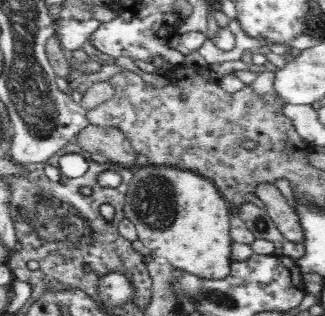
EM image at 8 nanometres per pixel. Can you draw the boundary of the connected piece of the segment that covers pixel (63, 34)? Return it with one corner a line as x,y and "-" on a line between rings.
61,17
53,22
54,30
57,34
60,46
70,51
81,49
84,42
90,39
91,34
98,30
100,24
101,22
99,20
84,23
76,22
71,18
64,20

